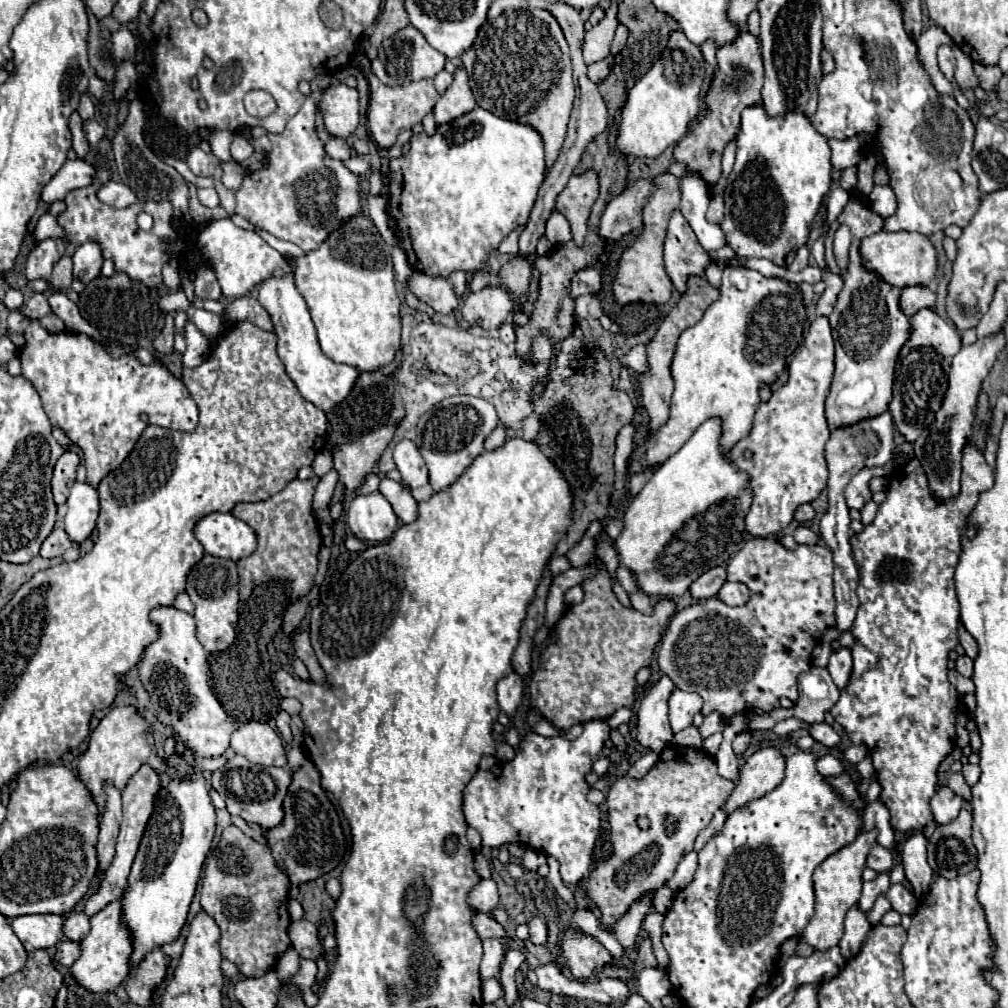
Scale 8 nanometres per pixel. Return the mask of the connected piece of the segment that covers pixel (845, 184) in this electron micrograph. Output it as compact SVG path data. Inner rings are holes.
M856 166L846 168L844 174L842 174L842 178L840 178L840 186L850 192L850 190L856 188L856 182L858 182L858 168Z

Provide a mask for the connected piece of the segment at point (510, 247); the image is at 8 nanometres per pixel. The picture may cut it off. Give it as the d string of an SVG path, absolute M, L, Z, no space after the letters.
M516 228L516 230L512 230L504 240L502 240L502 244L500 244L500 252L508 252L508 254L518 254L518 236L520 236L520 232L522 232L522 228Z

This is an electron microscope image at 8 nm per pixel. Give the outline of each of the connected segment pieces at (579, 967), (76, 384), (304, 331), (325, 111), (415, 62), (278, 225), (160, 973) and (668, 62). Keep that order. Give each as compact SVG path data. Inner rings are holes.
M576 930L564 934L562 950L564 962L576 980L588 980L594 976L598 966L606 966L612 962L610 952L600 942Z
M36 320L24 334L26 346L20 350L22 360L22 376L34 384L40 394L42 406L50 418L50 422L66 432L66 436L78 444L84 452L84 466L88 470L88 482L98 486L98 482L116 470L126 456L132 452L134 444L138 442L140 434L148 424L158 424L170 430L184 430L190 432L196 428L198 422L198 408L190 398L182 380L174 378L168 368L160 360L152 360L150 364L142 364L136 360L134 354L126 354L122 358L112 358L102 346L94 344L86 334L70 334L60 332L52 334L44 330ZM146 414L148 422L140 416Z
M286 274L282 278L268 278L260 284L258 302L268 310L274 322L274 332L278 334L278 356L286 366L286 374L296 384L298 392L318 408L332 408L346 400L350 388L354 388L354 380L358 380L358 370L346 364L336 364L320 350L316 328L310 320L308 306L302 294L294 286L294 276Z
M342 82L324 90L320 110L332 136L348 138L358 126L358 90Z
M406 26L402 30L398 30L392 38L386 38L382 42L382 50L384 50L386 58L378 60L378 64L382 64L382 68L386 70L386 76L380 76L380 74L376 74L376 76L388 86L398 86L404 82L432 78L438 72L442 72L444 64L446 64L446 56L442 52L438 52L436 48L432 48L428 44L428 40L422 36L422 32L418 32L414 26Z
M310 92L306 96L306 102L302 104L300 112L288 120L284 132L270 134L272 150L264 158L264 168L246 174L242 188L238 188L238 192L234 192L234 198L236 198L234 212L236 214L244 216L256 228L266 230L268 234L272 234L280 240L298 244L306 252L318 248L346 220L364 212L364 190L360 186L360 176L352 174L344 166L344 162L332 160L326 154L324 144L316 134L316 106L318 106L320 94L322 92Z
M154 948L154 952L148 952L126 976L126 980L120 984L128 998L138 1006L148 1006L152 998L152 990L164 980L166 976L166 964L168 958L160 948Z
M682 30L668 34L668 46L662 58L632 86L618 128L616 148L628 156L660 156L670 144L680 142L692 120L698 118L702 104L704 58L700 46L692 44Z

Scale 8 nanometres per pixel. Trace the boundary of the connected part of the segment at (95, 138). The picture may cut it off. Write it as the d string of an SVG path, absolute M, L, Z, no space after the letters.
M86 120L86 122L82 124L82 130L84 130L84 136L88 138L88 142L90 142L92 146L96 146L96 144L102 140L102 136L104 136L104 128L102 128L96 120Z

